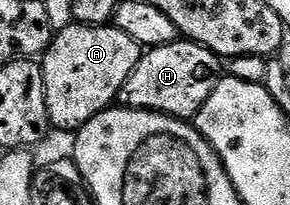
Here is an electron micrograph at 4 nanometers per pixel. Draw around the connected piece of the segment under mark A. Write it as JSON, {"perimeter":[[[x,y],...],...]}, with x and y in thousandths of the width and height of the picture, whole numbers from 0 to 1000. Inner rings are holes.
{"perimeter":[[[245,117],[197,151],[159,259],[138,283],[176,620],[190,639],[266,644],[279,615],[303,605],[303,585],[317,585],[317,566],[352,537],[376,537],[441,371],[455,371],[493,259],[493,229],[455,195],[455,176],[428,176],[428,156],[386,117]]]}

